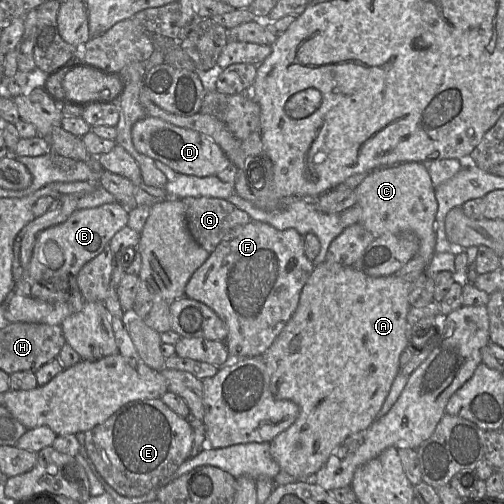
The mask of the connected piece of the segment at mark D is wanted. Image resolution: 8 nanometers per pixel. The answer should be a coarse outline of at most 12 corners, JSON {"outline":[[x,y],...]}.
{"outline":[[146,116],[140,153],[174,171],[217,175],[231,163],[212,138]]}

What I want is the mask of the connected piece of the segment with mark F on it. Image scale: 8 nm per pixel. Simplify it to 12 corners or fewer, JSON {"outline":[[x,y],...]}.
{"outline":[[252,220],[189,279],[229,355],[262,357],[314,267],[304,236]]}

